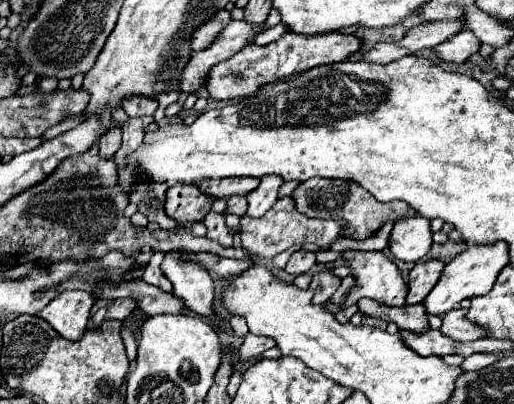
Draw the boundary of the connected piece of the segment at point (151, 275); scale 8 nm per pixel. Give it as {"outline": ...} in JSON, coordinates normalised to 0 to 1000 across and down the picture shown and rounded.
{"outline":[[[309,621],[298,626],[298,636],[294,636],[290,656],[286,656],[286,671],[282,671],[282,681],[278,681],[278,696],[290,700],[290,705],[309,710],[309,715],[321,720],[321,725],[337,725],[333,696],[317,681],[317,671],[313,671],[313,661],[309,661],[313,646],[317,646],[317,626],[309,626]]]}

